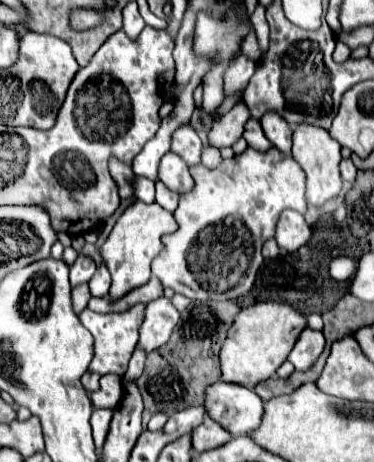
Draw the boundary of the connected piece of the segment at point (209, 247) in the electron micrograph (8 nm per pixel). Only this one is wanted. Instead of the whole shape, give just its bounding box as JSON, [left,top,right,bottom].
[152,148,306,302]

